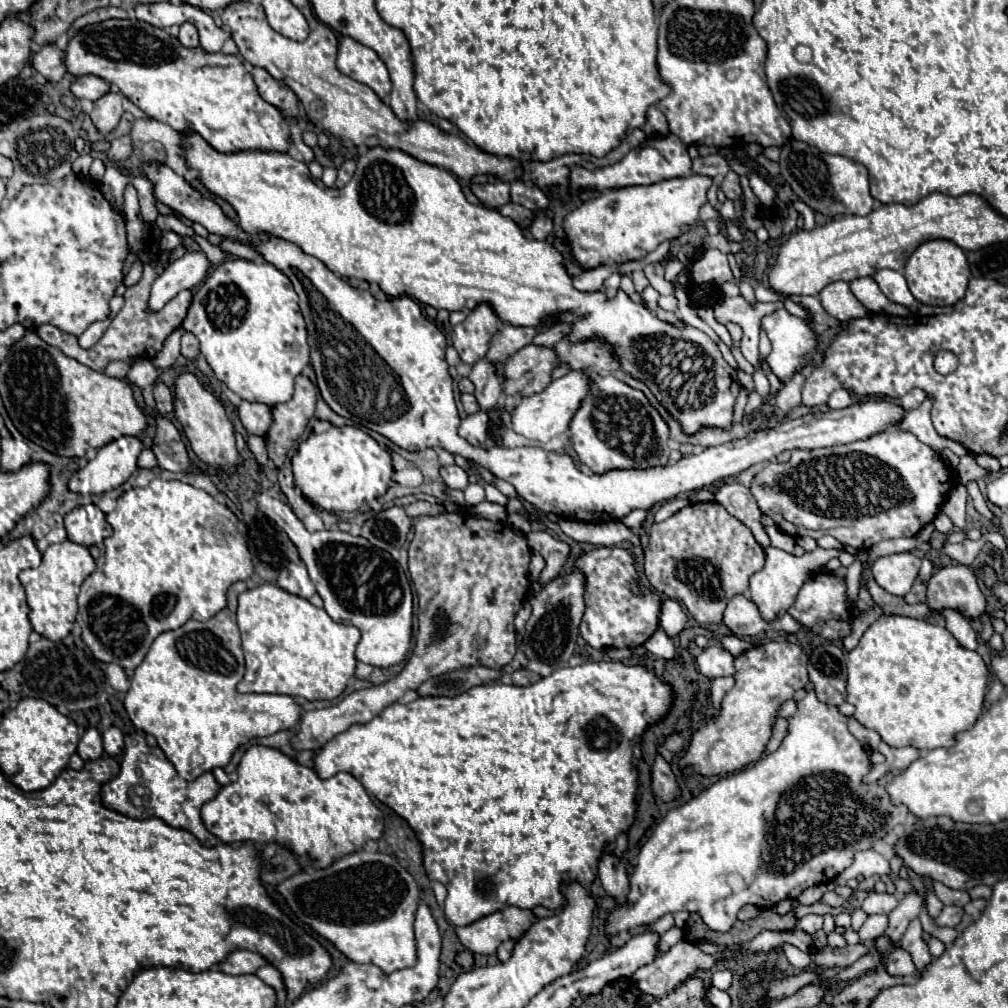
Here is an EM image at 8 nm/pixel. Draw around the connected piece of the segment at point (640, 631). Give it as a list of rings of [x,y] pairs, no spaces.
[[[595,548],[577,560],[577,570],[587,576],[585,614],[579,626],[580,635],[595,648],[637,648],[657,630],[661,614],[661,598],[645,590],[635,594],[631,580],[639,580],[633,556],[623,548]]]

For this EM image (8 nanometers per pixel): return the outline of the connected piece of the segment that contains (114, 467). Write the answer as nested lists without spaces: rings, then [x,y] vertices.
[[[123,436],[97,450],[95,458],[85,468],[75,472],[67,484],[69,492],[75,494],[103,494],[115,490],[137,468],[137,456],[143,442],[133,436]]]

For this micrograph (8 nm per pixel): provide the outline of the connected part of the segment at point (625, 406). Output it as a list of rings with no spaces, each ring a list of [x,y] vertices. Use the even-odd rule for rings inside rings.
[[[615,376],[593,378],[589,394],[569,424],[569,432],[579,460],[597,474],[613,468],[649,468],[669,462],[667,424],[643,392],[629,388]]]

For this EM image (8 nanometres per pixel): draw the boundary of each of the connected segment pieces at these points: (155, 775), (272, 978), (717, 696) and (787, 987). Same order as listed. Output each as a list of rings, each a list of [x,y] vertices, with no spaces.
[[[127,734],[125,736],[125,754],[119,774],[101,788],[103,806],[125,814],[129,818],[161,818],[173,828],[189,830],[203,846],[215,846],[219,840],[205,830],[201,822],[201,806],[213,800],[219,794],[221,786],[215,782],[211,772],[203,772],[193,782],[179,782],[173,764],[163,756],[159,748],[151,748],[143,736]]]
[[[267,964],[267,966],[263,966],[263,968],[257,970],[257,976],[265,984],[269,984],[269,986],[273,986],[277,990],[277,1004],[285,1004],[285,984],[283,984],[279,972],[271,964]]]
[[[729,676],[729,678],[717,678],[717,680],[713,680],[713,682],[711,682],[713,706],[717,706],[717,708],[719,708],[719,702],[721,702],[723,694],[725,694],[727,690],[731,690],[731,688],[733,688],[733,684],[735,684],[735,680],[733,680],[731,676]]]
[[[803,972],[799,976],[791,976],[787,980],[775,980],[775,982],[769,984],[769,998],[771,1000],[779,1000],[779,998],[785,998],[785,996],[791,996],[801,986],[815,984],[815,982],[817,982],[817,976],[811,974],[811,972]]]

